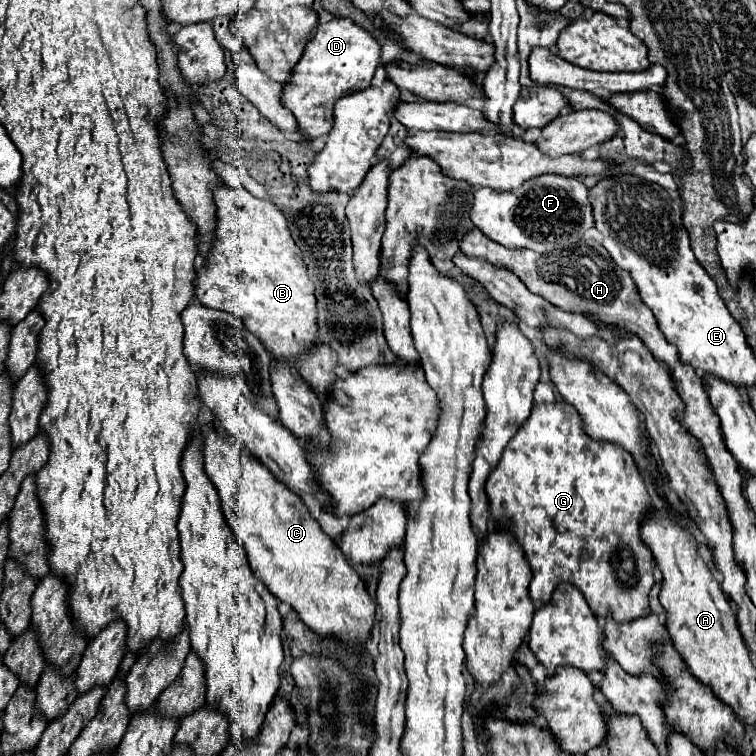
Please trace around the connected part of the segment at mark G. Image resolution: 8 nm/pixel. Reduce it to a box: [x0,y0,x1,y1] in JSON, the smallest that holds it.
[487,403,655,623]

